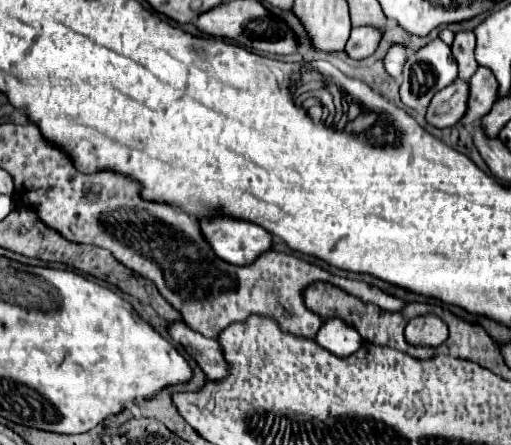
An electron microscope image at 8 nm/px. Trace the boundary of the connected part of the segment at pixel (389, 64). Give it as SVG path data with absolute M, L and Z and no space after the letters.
M394 43L390 49L388 49L388 53L386 53L386 57L384 57L384 67L386 67L386 71L392 75L392 77L400 77L400 73L402 73L402 67L404 67L404 63L406 63L406 57L408 57L408 47L406 45L400 45L400 43Z

